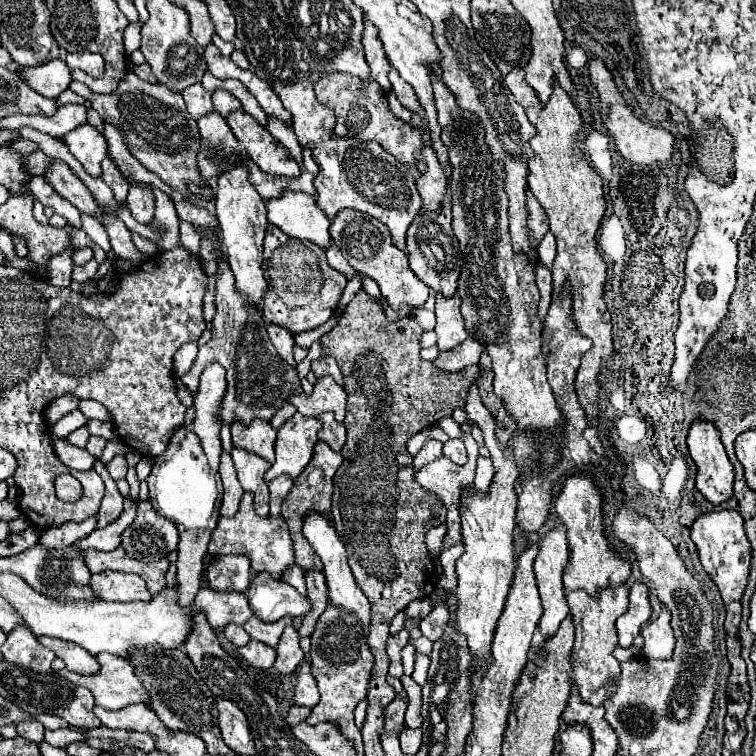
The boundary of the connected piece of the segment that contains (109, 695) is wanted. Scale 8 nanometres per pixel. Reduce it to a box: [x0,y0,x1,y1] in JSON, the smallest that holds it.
[55,652,147,710]

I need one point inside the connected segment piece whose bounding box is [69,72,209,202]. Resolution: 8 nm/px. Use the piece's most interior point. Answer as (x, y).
(155, 124)

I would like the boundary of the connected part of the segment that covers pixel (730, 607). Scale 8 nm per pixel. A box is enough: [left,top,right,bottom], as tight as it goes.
[691,510,751,630]

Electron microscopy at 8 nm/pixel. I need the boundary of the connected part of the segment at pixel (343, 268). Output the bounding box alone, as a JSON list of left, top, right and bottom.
[325,248,355,278]

